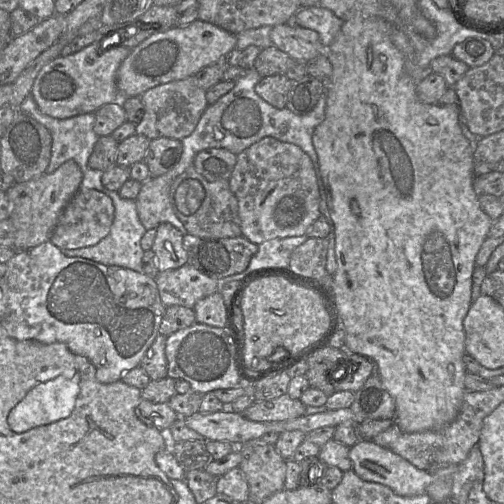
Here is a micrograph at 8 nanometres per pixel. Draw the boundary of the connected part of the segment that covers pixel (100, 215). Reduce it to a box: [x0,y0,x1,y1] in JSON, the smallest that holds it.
[49,190,114,250]

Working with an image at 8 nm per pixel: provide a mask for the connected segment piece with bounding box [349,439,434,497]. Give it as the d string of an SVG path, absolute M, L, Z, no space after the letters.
M360 439L350 447L349 457L353 464L352 470L361 479L383 484L399 496L412 497L424 494L434 479L431 472L416 468L403 457L375 444L371 440Z

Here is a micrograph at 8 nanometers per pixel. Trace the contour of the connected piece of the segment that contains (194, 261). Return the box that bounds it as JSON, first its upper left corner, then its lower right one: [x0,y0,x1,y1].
[187,236,258,279]

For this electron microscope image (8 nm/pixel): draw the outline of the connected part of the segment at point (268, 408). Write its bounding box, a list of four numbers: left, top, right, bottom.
[241,394,306,422]

